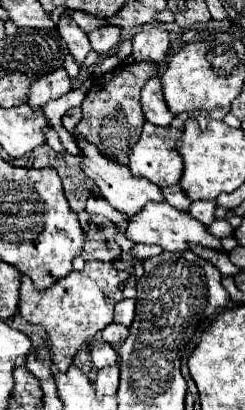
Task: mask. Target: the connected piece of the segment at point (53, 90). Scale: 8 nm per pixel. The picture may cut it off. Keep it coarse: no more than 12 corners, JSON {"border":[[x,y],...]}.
{"border":[[64,69],[32,81],[26,103],[44,107],[72,91]]}

